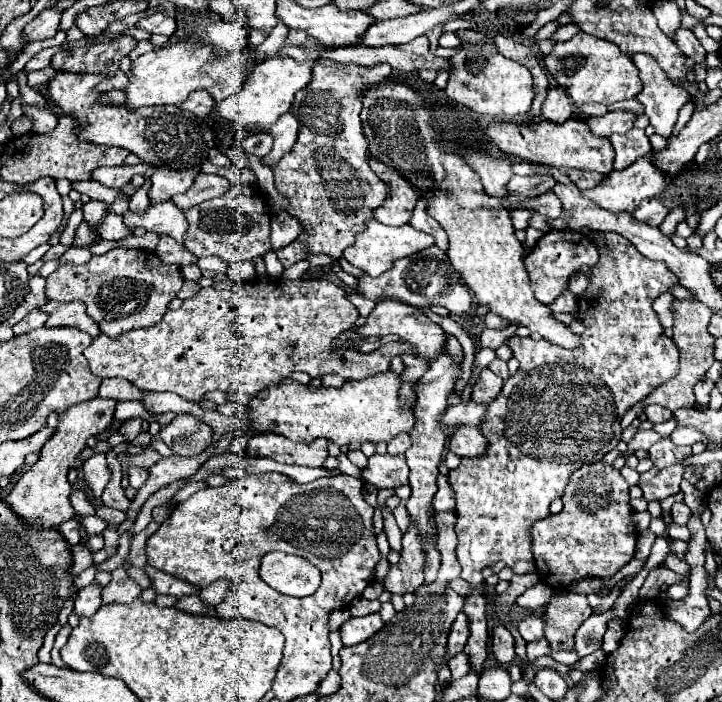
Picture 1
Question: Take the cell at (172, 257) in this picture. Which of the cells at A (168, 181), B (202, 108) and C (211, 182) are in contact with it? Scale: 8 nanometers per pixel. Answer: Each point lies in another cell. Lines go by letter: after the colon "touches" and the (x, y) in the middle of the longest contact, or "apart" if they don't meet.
A: apart
B: apart
C: apart

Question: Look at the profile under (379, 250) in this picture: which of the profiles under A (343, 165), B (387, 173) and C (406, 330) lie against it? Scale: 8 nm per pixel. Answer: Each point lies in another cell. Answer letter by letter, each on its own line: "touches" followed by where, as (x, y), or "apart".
A: touches (357, 234)
B: touches (389, 224)
C: apart

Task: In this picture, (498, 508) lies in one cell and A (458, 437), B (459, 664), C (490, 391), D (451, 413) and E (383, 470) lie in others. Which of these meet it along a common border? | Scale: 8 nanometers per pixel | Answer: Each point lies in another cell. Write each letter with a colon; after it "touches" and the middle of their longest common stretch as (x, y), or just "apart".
A: touches (486, 447)
B: touches (468, 659)
C: touches (498, 393)
D: touches (483, 416)
E: apart

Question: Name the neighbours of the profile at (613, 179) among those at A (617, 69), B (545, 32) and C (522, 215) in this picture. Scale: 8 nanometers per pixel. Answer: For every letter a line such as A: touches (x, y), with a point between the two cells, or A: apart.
A: apart
B: apart
C: apart

